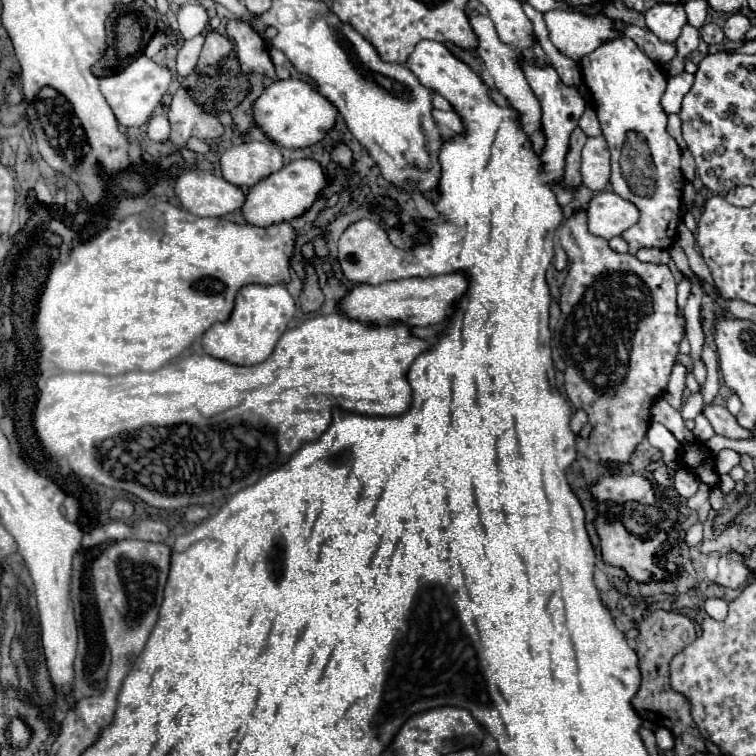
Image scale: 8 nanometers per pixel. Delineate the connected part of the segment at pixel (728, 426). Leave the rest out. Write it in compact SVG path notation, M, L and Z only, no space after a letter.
M710 404L710 406L704 406L702 412L708 418L708 422L712 424L714 432L720 434L720 436L734 438L734 440L748 440L748 438L754 436L752 430L748 430L748 428L744 428L736 422L736 416L732 416L726 406Z

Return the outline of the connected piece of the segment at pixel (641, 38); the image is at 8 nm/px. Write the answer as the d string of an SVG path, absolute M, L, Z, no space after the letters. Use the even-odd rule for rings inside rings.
M616 20L616 26L624 32L626 38L634 40L638 44L638 48L650 58L654 60L658 66L666 66L674 56L676 56L676 46L670 42L662 42L656 38L656 34L652 34L650 30L632 26L632 24L624 24L620 20Z

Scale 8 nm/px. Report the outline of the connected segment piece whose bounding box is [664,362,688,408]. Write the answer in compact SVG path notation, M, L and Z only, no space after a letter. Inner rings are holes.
M678 362L678 364L674 364L672 376L670 376L670 384L668 384L666 394L664 394L666 402L668 402L670 406L674 406L674 408L680 408L682 392L684 392L684 388L686 388L686 374L688 374L686 366L682 366L680 362Z

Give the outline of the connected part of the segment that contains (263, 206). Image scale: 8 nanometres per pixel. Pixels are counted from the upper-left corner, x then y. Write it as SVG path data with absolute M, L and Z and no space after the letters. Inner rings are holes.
M312 158L292 160L282 170L270 174L268 178L264 178L262 182L258 182L256 186L250 188L246 202L242 206L242 214L254 226L270 226L270 224L278 224L278 222L290 222L298 216L302 216L318 200L318 194L326 186L328 186L328 178L324 174L324 168L316 160L312 160Z

